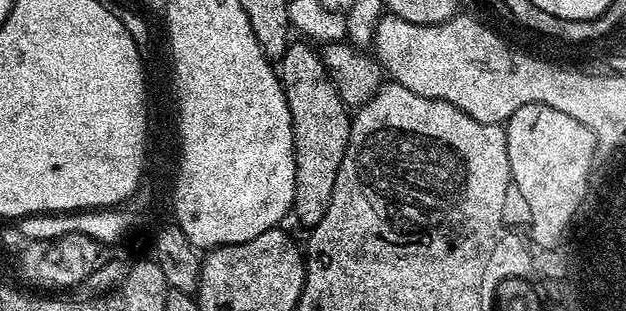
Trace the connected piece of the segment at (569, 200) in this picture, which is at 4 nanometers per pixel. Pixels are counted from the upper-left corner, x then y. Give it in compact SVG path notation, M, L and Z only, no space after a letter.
M540 103L517 109L507 120L505 130L511 181L531 218L530 238L536 248L547 249L550 242L559 239L561 224L567 223L567 215L575 211L575 203L583 195L583 175L587 175L587 159L591 159L591 135L574 123L573 117Z

